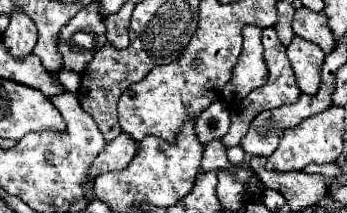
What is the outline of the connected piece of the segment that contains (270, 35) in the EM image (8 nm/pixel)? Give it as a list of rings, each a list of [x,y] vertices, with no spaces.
[[[263,29],[263,47],[265,47],[265,63],[269,67],[269,79],[265,85],[261,85],[259,89],[251,91],[247,95],[247,99],[243,99],[241,103],[241,109],[239,111],[233,111],[231,113],[231,127],[227,131],[227,135],[221,139],[221,143],[225,147],[231,147],[231,145],[239,145],[239,141],[245,137],[247,129],[249,129],[249,123],[255,115],[259,115],[261,111],[267,111],[267,109],[275,109],[279,105],[285,105],[285,103],[295,103],[301,95],[301,89],[297,87],[297,81],[295,81],[295,75],[293,75],[293,69],[291,69],[291,63],[287,61],[287,55],[285,55],[285,47],[279,43],[277,39],[277,33],[275,29]]]

